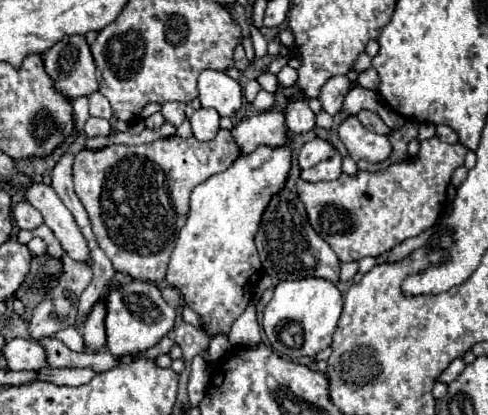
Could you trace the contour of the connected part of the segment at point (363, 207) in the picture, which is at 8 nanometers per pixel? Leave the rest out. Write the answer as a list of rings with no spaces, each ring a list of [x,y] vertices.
[[[437,136],[423,140],[419,154],[411,160],[391,164],[383,172],[359,172],[357,178],[351,178],[347,174],[341,174],[333,182],[307,182],[301,180],[297,182],[297,194],[299,200],[303,202],[309,222],[315,228],[315,232],[335,250],[341,262],[351,262],[351,260],[361,260],[365,256],[375,256],[379,258],[381,254],[389,252],[393,246],[401,244],[403,240],[421,234],[429,226],[435,224],[435,220],[443,214],[445,208],[445,192],[451,180],[451,174],[455,168],[463,166],[465,162],[467,148],[463,144],[447,144],[441,142]]]

